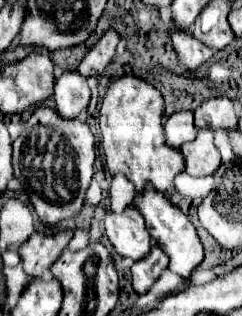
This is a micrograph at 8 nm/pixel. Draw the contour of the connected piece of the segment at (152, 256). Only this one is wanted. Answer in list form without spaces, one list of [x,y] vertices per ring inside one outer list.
[[[152,246],[146,258],[136,262],[131,267],[132,287],[136,294],[146,294],[152,284],[158,280],[158,276],[166,270],[169,258],[160,250],[160,246]]]

